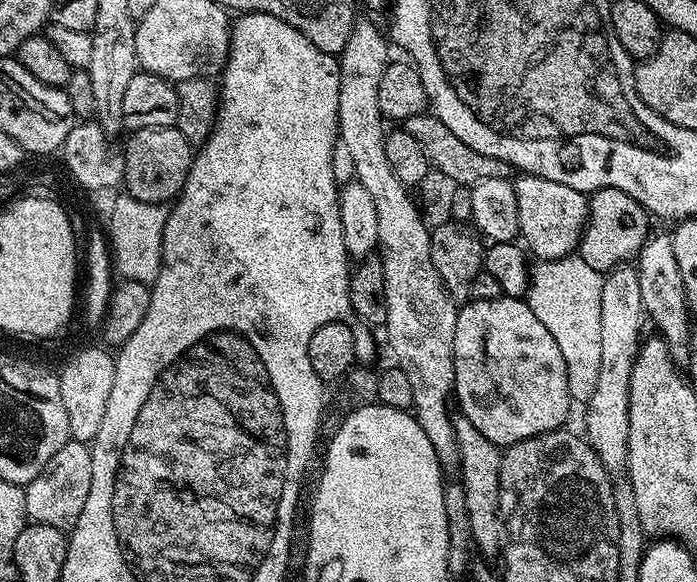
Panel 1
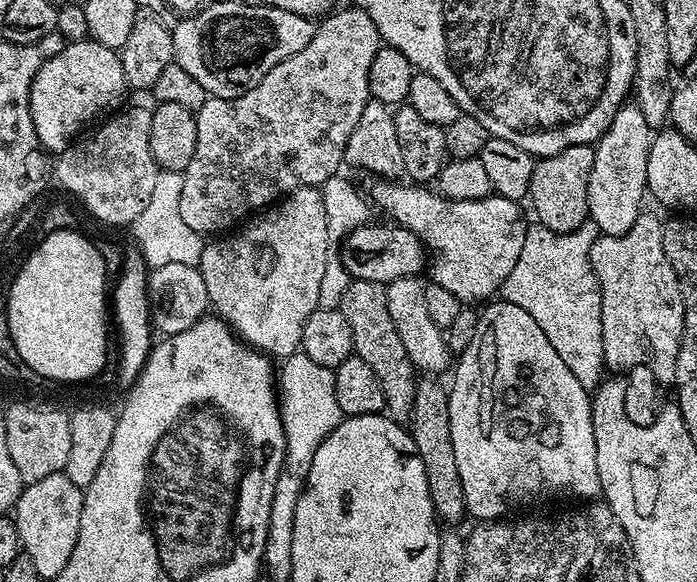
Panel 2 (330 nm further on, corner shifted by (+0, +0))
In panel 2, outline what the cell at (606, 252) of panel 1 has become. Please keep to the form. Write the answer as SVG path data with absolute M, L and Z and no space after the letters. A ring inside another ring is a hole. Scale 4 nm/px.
M571 144L553 156L541 156L536 160L534 174L530 174L530 190L527 199L532 200L535 219L544 228L555 232L573 232L589 219L588 183L594 166L595 147L591 144Z

